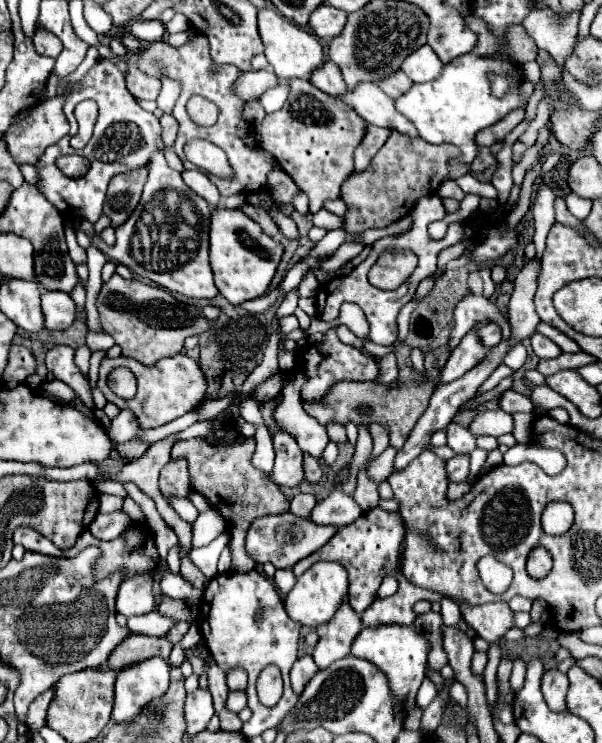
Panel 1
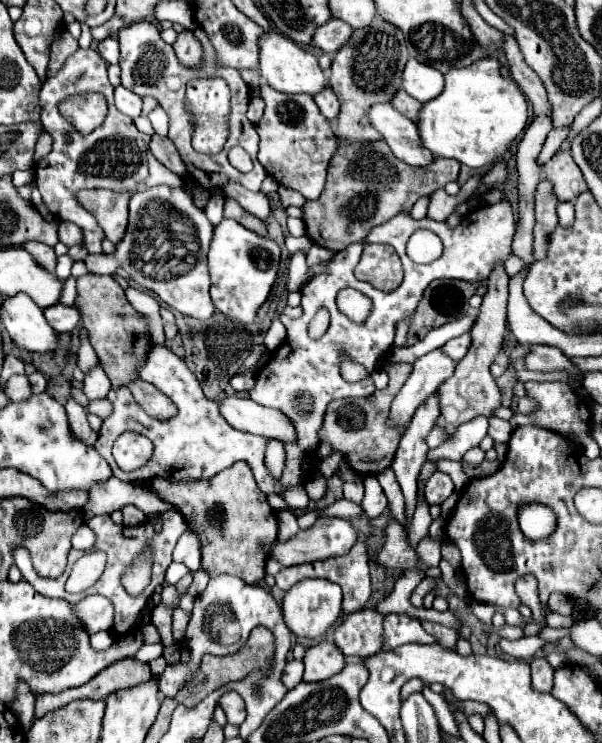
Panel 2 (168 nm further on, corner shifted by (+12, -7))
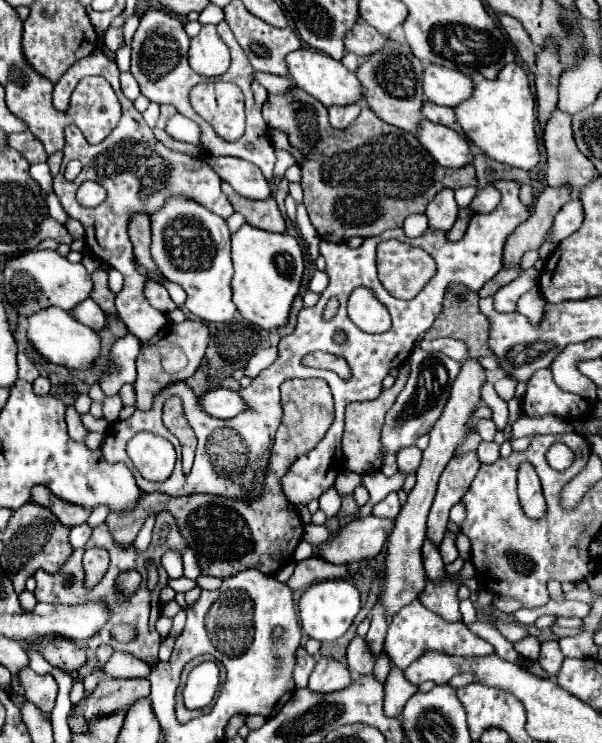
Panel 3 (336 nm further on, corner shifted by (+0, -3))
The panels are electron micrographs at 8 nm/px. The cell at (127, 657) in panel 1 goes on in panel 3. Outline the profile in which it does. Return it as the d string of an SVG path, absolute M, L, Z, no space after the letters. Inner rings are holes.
M104 679L94 693L82 701L84 717L92 721L116 711L126 711L138 699L148 697L148 691L148 679Z

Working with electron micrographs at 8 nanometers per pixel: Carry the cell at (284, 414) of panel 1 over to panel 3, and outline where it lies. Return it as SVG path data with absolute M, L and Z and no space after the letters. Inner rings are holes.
M210 389L200 397L200 407L218 419L230 419L236 417L240 411L244 411L244 399L232 389Z

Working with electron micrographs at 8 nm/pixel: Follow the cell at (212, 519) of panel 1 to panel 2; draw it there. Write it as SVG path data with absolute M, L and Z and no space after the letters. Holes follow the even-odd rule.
M188 529L176 543L174 561L186 563L186 567L196 571L196 569L200 569L200 563L202 563L202 551L200 549L202 549L202 543L200 543L198 535Z

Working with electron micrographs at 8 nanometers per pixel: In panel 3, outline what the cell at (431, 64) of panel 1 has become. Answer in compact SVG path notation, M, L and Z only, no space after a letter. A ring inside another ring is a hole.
M426 65L424 69L424 93L436 105L456 107L462 101L470 99L474 83L468 75L456 69L444 69Z

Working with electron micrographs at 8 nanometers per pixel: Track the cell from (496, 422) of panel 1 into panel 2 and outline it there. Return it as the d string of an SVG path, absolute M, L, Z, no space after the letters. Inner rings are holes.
M484 417L470 419L468 423L458 427L458 431L454 431L452 439L448 439L438 449L430 449L428 459L452 459L452 461L460 461L462 455L468 449L480 445L480 441L488 435L486 431L488 431L488 419L484 419Z

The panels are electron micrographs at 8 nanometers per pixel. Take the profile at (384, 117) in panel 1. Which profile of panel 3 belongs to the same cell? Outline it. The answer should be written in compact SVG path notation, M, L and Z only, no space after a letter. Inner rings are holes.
M424 119L420 121L416 137L420 139L420 143L424 143L424 147L430 151L430 155L434 155L434 159L442 167L458 169L474 161L468 141L454 129Z

